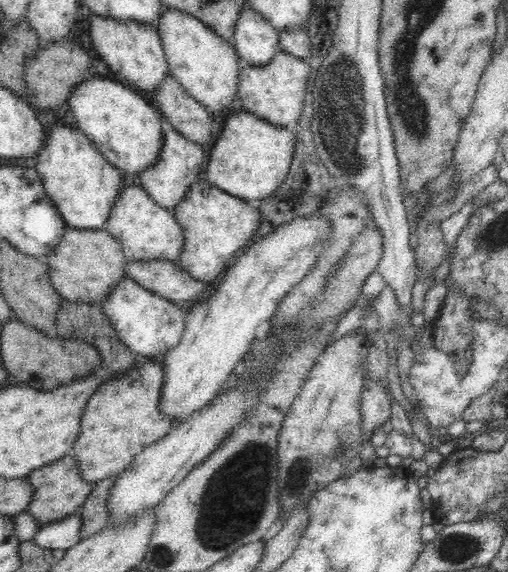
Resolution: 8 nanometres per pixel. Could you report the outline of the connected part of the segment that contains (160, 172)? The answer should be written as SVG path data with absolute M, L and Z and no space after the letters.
M163 119L163 135L164 142L159 152L159 161L152 168L140 173L135 181L143 187L158 206L174 211L184 200L192 183L203 177L202 162L206 162L206 157L202 154L200 145L180 136L180 133L177 133L166 119Z

